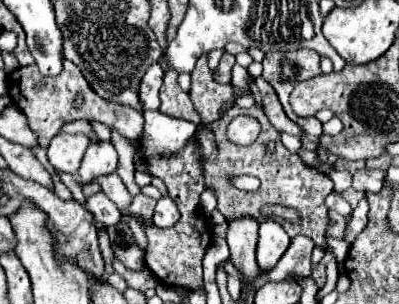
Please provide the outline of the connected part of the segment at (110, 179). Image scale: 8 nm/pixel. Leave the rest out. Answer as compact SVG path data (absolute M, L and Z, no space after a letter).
M113 172L111 176L101 176L101 180L97 180L97 182L103 186L103 192L117 204L117 208L125 208L133 200L117 172Z

